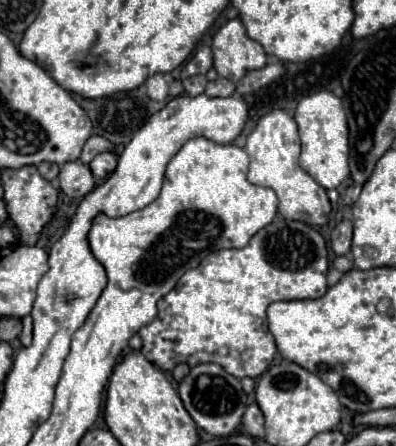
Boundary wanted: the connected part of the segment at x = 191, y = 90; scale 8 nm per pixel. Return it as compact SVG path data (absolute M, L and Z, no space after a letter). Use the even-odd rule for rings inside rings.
M190 76L190 78L184 80L184 90L186 90L190 96L198 96L198 94L204 92L206 84L208 84L206 76Z

